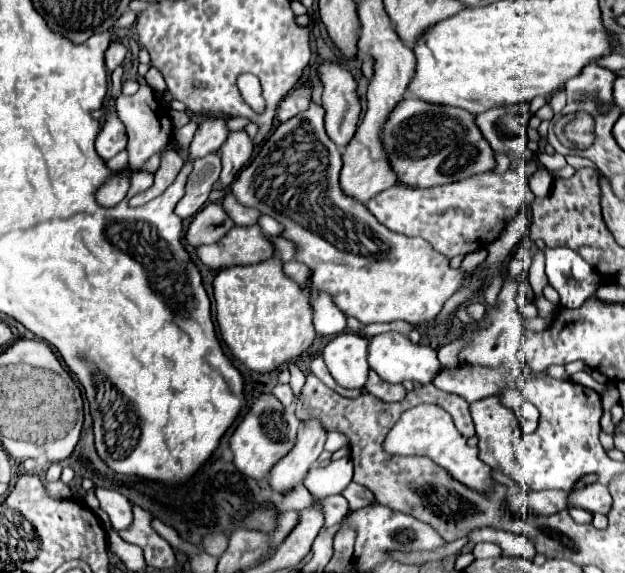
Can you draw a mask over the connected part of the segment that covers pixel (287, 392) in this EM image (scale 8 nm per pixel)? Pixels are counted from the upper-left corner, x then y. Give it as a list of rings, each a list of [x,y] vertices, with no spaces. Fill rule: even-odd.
[[[276,384],[274,388],[272,388],[272,394],[284,404],[284,406],[290,406],[292,404],[292,400],[294,400],[294,396],[292,396],[292,390],[290,390],[290,386],[288,384]]]

